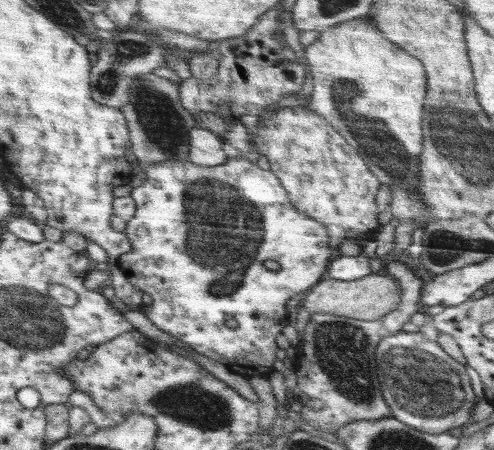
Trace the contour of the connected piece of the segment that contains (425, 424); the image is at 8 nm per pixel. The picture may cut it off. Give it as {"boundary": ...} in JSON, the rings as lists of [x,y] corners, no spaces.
{"boundary":[[[400,331],[396,335],[390,335],[390,337],[384,337],[380,340],[380,345],[375,351],[375,357],[378,371],[382,371],[382,377],[380,377],[384,389],[382,396],[392,409],[390,411],[392,417],[431,434],[448,432],[452,427],[466,426],[466,421],[470,419],[478,399],[472,391],[470,377],[465,367],[456,359],[452,359],[450,355],[446,355],[438,343],[428,341],[422,333]]]}

